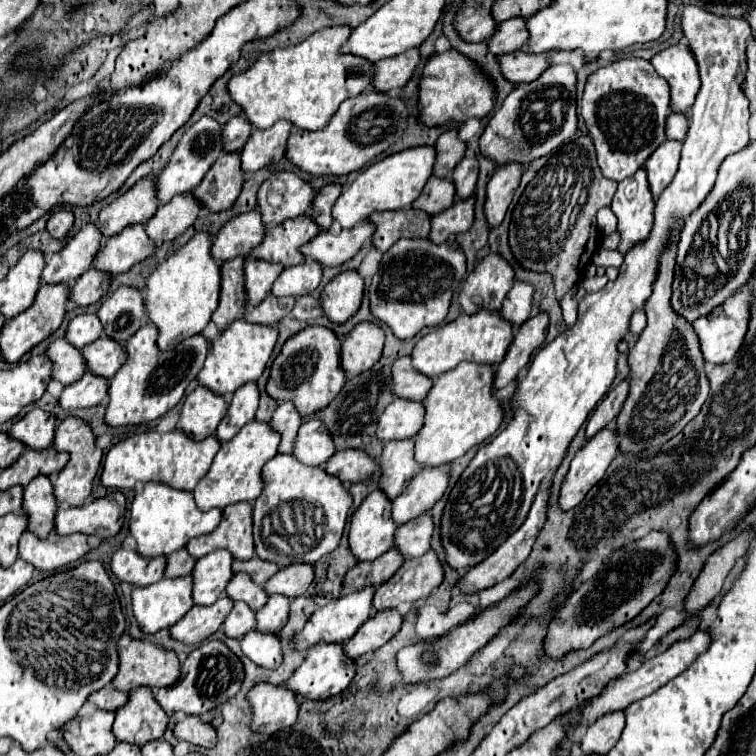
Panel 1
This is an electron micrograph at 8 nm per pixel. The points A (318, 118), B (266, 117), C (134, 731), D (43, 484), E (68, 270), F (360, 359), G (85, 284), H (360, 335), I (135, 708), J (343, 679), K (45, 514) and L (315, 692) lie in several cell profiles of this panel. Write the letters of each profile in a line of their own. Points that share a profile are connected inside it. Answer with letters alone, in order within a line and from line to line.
A B
C I
D K
E
F H
G
J L

